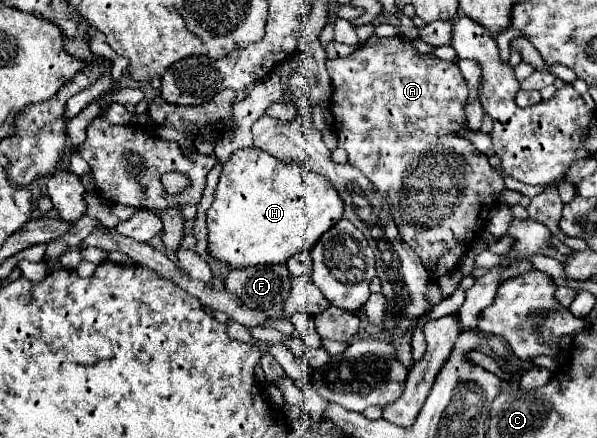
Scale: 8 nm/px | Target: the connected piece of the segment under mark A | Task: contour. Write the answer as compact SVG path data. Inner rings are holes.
M371 36L347 58L327 60L327 72L333 82L331 112L337 126L337 144L347 150L349 164L365 172L375 188L397 210L397 228L405 244L421 258L427 270L445 266L453 270L469 252L481 228L487 224L487 212L495 206L497 196L505 190L487 156L477 152L471 142L457 140L467 130L463 106L467 102L467 84L455 62L439 60L433 54L419 54L407 38Z

